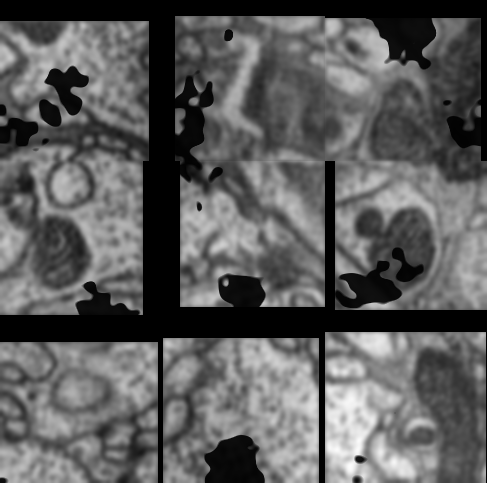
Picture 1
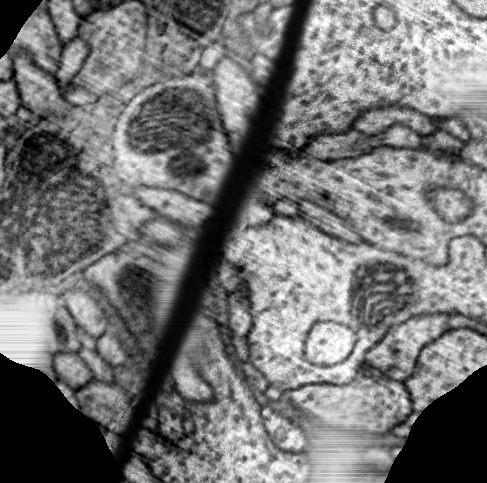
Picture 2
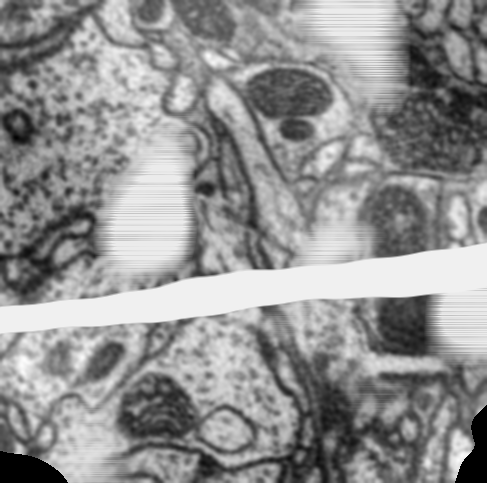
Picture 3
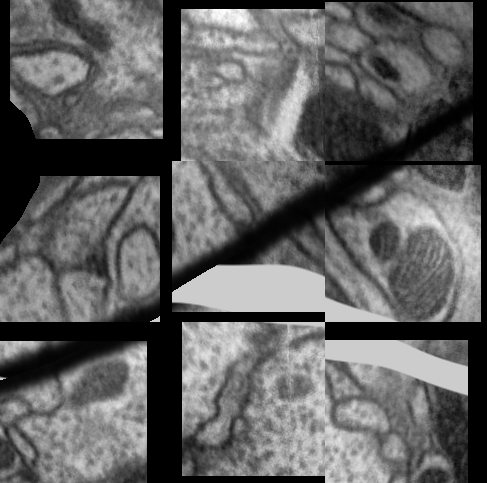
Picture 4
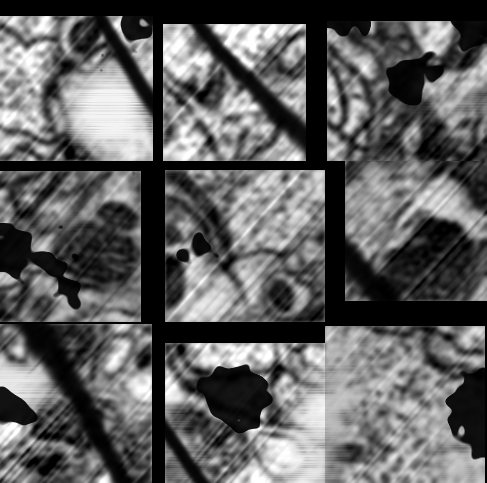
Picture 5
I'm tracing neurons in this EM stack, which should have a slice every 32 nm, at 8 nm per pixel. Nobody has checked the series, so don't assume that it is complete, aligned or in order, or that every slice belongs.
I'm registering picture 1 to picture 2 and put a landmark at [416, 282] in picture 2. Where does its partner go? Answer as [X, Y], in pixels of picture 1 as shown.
[39, 284]

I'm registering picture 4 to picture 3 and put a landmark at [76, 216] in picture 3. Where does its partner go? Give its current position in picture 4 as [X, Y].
[247, 438]

